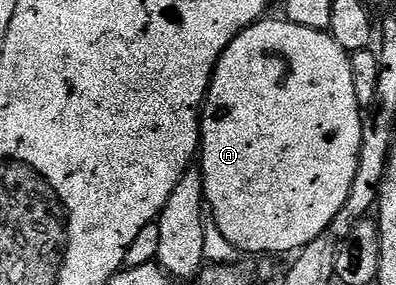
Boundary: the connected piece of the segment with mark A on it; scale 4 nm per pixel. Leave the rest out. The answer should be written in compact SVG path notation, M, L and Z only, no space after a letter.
M260 19L247 29L242 29L231 40L229 47L215 64L215 74L211 76L211 86L207 88L207 96L201 110L199 135L201 138L201 172L203 174L203 196L206 208L213 215L217 227L221 227L221 235L233 243L240 253L288 253L294 254L303 249L329 223L333 223L333 215L345 207L345 199L349 199L349 187L353 187L353 175L357 175L357 159L361 151L361 131L364 114L357 103L357 95L353 91L353 71L351 58L347 50L331 37L330 32L313 31L309 27L297 27L297 23L280 19L267 21Z

